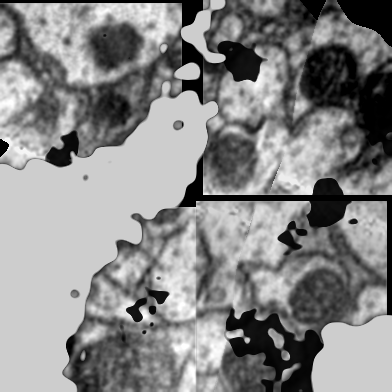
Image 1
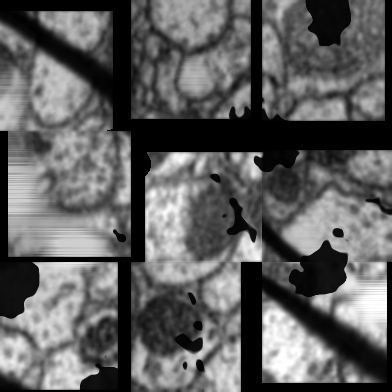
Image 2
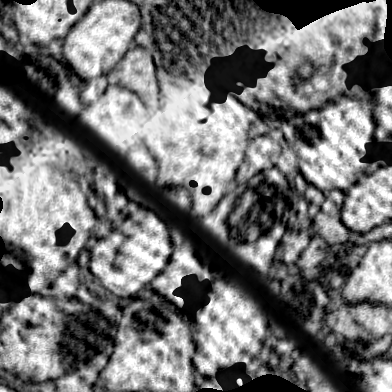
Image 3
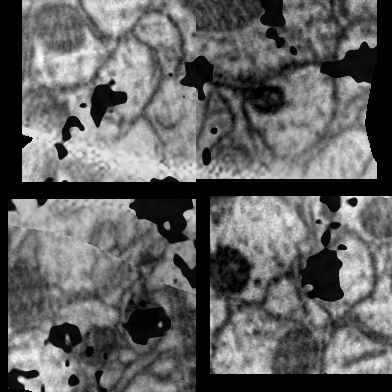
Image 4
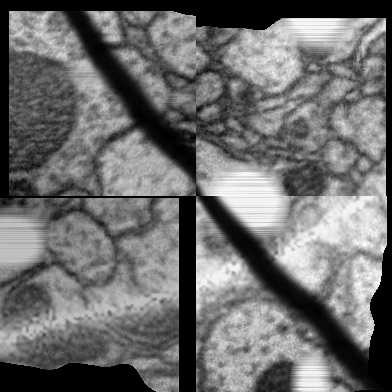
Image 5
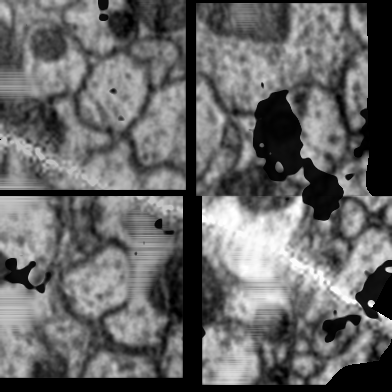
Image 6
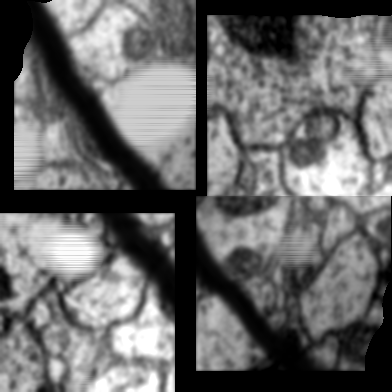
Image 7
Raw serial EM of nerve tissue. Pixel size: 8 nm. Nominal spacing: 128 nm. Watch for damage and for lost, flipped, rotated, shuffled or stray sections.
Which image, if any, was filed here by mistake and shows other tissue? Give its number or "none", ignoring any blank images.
none

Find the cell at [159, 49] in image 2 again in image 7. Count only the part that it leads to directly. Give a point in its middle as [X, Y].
[318, 200]

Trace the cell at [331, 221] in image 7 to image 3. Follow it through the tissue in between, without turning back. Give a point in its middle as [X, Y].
[328, 224]

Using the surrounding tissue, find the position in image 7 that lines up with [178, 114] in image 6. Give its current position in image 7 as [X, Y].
[185, 137]

